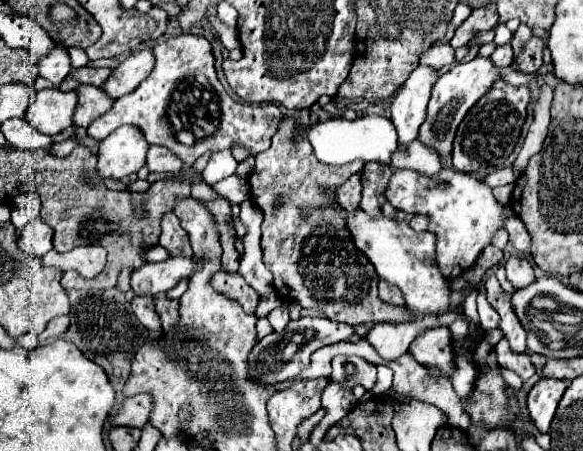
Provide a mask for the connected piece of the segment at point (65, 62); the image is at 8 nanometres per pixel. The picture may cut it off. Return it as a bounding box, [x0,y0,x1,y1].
[35,42,71,86]

